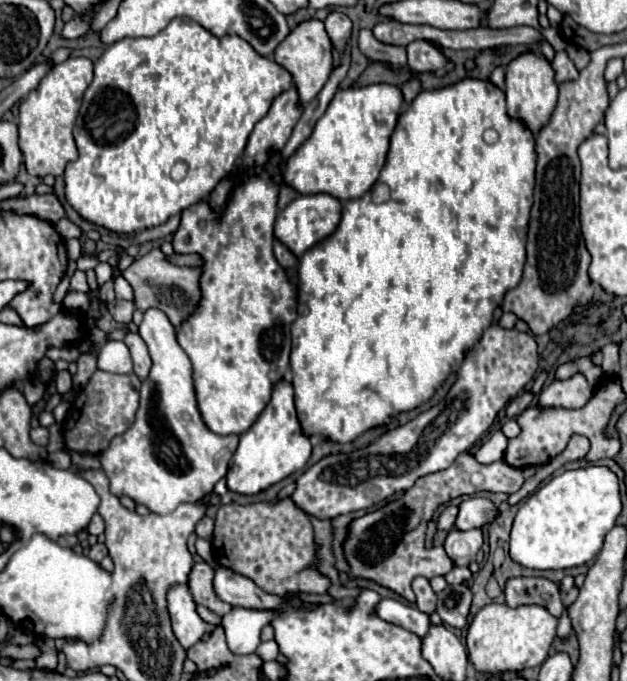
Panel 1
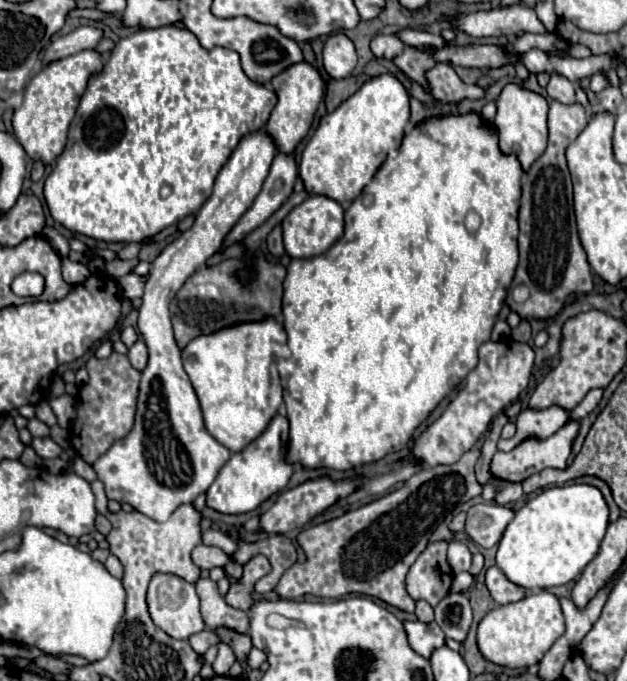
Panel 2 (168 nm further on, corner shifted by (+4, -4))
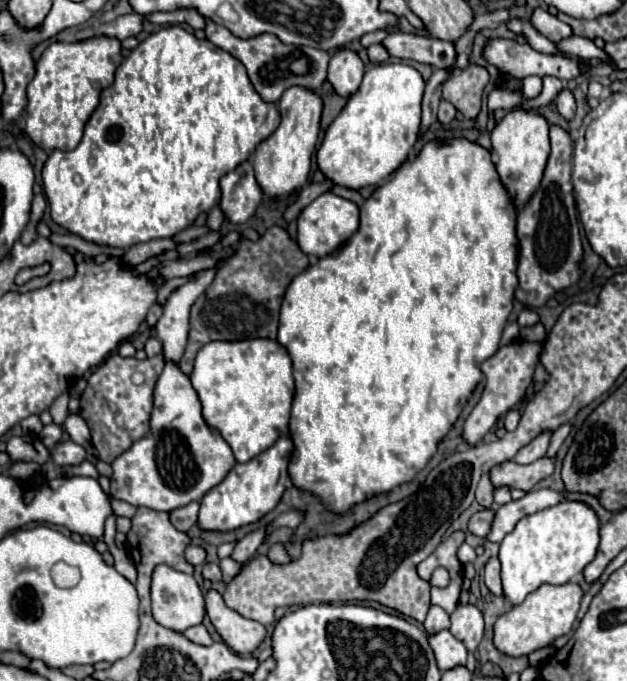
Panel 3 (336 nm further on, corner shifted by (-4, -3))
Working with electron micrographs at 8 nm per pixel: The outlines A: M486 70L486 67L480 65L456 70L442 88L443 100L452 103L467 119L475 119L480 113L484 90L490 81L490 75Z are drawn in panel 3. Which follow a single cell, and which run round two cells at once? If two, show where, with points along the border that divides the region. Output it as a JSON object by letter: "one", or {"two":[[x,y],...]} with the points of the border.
{"A":"one"}

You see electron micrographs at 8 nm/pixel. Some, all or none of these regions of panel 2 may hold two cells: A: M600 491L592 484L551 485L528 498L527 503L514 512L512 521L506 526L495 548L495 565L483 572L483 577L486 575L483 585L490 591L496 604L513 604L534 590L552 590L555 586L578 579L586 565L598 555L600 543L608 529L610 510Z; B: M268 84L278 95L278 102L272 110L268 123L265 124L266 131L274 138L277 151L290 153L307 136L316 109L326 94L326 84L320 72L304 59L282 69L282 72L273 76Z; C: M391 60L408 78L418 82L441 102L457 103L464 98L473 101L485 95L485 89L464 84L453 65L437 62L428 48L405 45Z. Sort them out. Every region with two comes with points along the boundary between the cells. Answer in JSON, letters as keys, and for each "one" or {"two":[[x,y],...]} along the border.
{"A":{"two":[[495,564],[511,581],[530,591]]},"B":"one","C":{"two":[[437,63],[428,68],[423,75],[428,89]]}}

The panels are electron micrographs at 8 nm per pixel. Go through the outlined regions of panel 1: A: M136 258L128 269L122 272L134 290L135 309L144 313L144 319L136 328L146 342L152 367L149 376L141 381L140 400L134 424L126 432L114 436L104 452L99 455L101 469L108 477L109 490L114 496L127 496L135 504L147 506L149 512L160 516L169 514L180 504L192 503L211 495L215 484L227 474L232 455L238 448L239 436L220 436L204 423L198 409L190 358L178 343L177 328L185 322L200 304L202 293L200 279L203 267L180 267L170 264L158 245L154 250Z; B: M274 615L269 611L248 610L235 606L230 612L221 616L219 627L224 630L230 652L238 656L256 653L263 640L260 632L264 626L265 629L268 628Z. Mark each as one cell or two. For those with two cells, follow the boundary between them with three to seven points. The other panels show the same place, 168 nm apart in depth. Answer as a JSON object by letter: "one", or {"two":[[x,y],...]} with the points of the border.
{"A":{"two":[[143,312],[148,307],[159,308],[176,329]]},"B":"one"}

